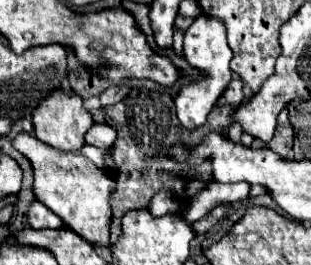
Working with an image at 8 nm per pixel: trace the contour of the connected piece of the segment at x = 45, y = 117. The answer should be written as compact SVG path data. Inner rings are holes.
M55 91L47 99L39 103L39 107L33 111L33 125L35 125L35 137L43 141L49 147L55 147L59 151L77 153L85 145L85 133L93 125L91 113L83 107L83 101L75 93L63 93Z

